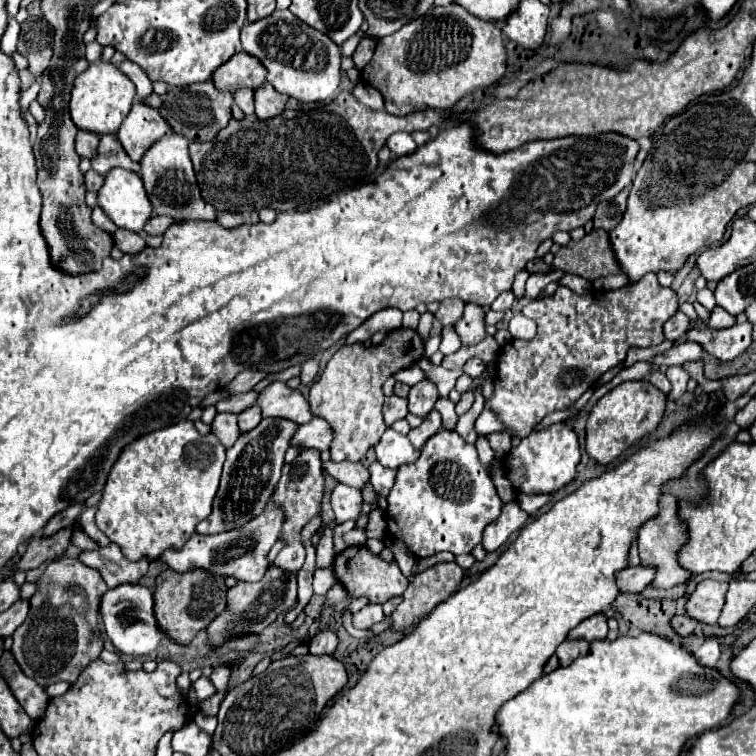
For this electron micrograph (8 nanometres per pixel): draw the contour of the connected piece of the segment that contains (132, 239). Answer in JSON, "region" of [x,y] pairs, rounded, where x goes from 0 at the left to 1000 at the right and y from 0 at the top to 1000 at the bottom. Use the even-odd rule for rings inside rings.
{"region":[[[153,304],[151,307],[151,320],[164,336],[183,336],[193,325],[193,320],[185,310],[175,310],[169,304]]]}

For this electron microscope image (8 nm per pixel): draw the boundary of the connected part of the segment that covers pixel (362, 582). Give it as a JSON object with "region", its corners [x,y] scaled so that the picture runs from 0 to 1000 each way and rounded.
{"region":[[[484,722],[455,725],[442,738],[442,759],[444,759],[447,770],[458,778],[460,788],[468,788],[468,791],[484,788],[489,799],[508,799],[511,794],[516,794],[521,788],[532,788],[540,775],[540,765],[534,759],[529,759],[529,751],[521,743],[516,743],[516,746],[508,743],[500,733],[492,733]]]}

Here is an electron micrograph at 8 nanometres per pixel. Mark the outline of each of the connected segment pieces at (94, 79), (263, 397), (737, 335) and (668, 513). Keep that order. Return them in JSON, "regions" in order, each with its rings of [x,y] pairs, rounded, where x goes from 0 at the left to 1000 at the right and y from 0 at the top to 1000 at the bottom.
{"regions":[[[[124,82],[116,87],[114,95],[103,98],[98,103],[93,140],[90,140],[93,156],[106,172],[124,175],[132,180],[135,177],[153,177],[156,167],[161,164],[161,159],[172,148],[177,127],[180,127],[177,111],[164,98],[159,98],[156,87],[151,87],[146,82]]],[[[360,505],[344,519],[341,534],[347,540],[347,553],[378,553],[392,561],[413,556],[410,537],[397,516],[386,516],[378,505]]],[[[971,429],[960,437],[939,437],[937,431],[910,439],[910,450],[923,452],[929,463],[950,476],[971,476],[995,455],[995,429]]],[[[878,653],[873,661],[873,680],[849,696],[847,709],[844,709],[844,728],[847,728],[849,749],[868,749],[868,765],[862,770],[865,775],[886,778],[886,775],[894,775],[915,762],[897,743],[897,728],[902,725],[905,717],[907,717],[907,693],[897,680],[897,664],[892,656]]]]}

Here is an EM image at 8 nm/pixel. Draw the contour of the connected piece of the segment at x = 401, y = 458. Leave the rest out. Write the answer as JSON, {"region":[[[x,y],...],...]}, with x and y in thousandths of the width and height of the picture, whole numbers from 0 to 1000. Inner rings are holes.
{"region":[[[513,566],[505,574],[505,582],[497,587],[495,595],[497,595],[500,611],[511,619],[526,619],[532,614],[545,614],[556,603],[556,595],[545,590],[540,577],[532,577],[521,571],[519,566]]]}

